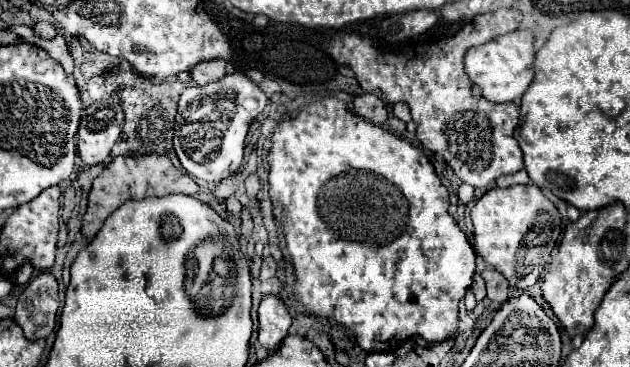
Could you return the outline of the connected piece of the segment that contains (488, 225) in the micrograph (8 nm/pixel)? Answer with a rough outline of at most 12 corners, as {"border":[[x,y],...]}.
{"border":[[535,185],[487,191],[475,251],[511,287],[535,285],[561,235]]}

